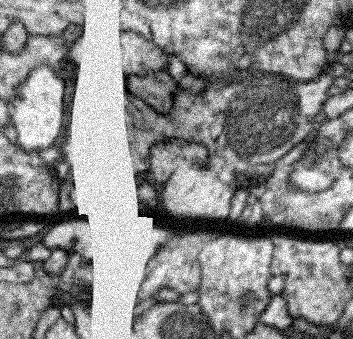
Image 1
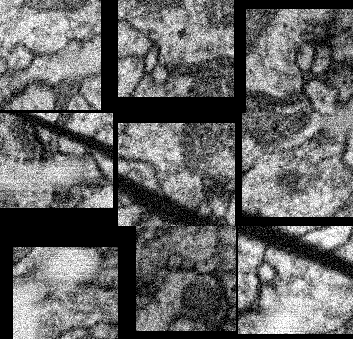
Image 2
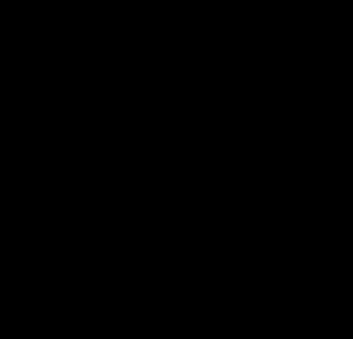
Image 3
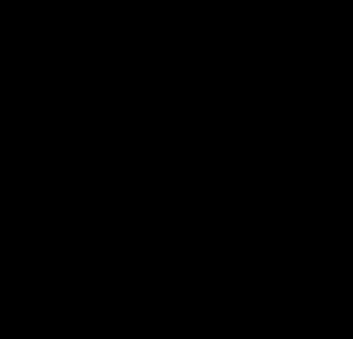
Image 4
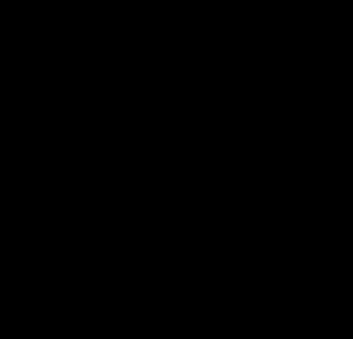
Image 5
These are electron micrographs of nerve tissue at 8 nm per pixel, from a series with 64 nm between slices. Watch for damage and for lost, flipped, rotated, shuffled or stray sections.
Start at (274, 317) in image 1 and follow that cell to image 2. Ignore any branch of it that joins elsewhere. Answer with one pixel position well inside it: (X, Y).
(268, 299)

